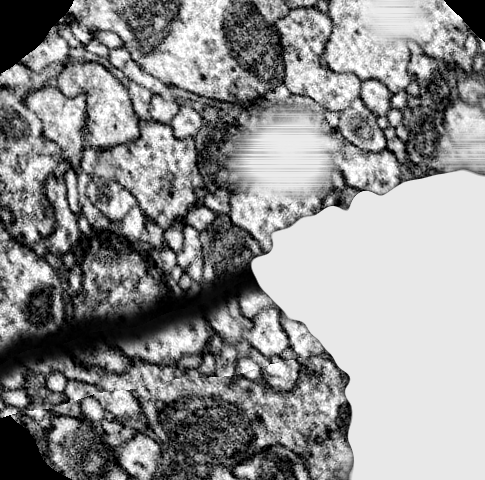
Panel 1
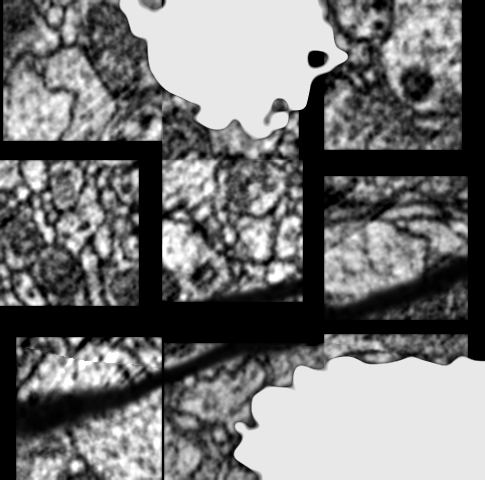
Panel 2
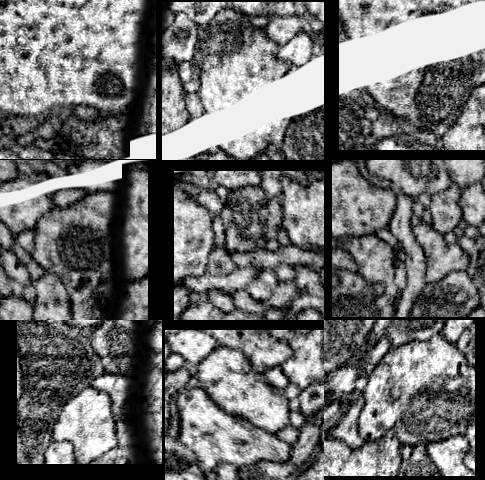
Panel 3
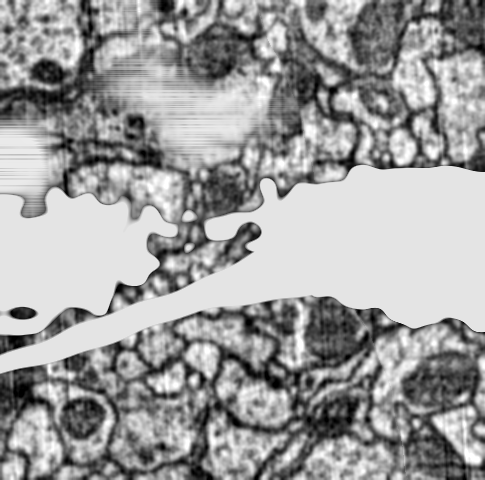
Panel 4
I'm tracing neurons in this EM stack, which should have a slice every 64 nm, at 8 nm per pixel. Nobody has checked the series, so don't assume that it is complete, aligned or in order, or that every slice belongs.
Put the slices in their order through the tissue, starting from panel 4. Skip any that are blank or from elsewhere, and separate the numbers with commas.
4, 3, 2, 1

